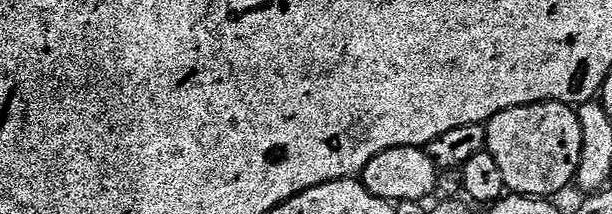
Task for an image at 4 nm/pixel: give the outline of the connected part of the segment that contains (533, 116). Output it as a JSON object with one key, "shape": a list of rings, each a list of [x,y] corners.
{"shape":[[[542,101],[536,105],[513,107],[509,111],[501,111],[486,122],[486,152],[497,159],[501,167],[501,175],[505,175],[505,183],[512,194],[520,197],[554,198],[567,184],[576,180],[581,159],[581,123],[578,112],[572,106],[562,105],[559,101]]]}

